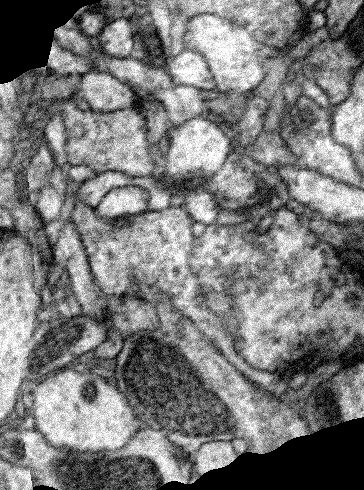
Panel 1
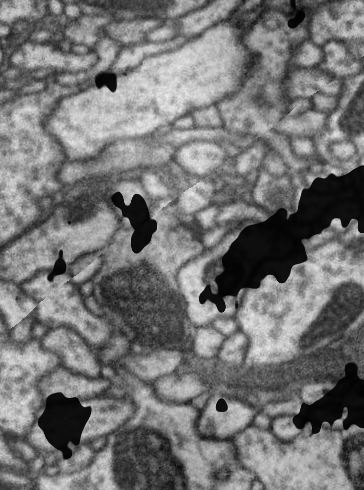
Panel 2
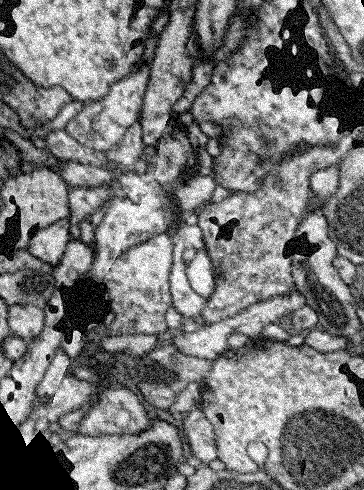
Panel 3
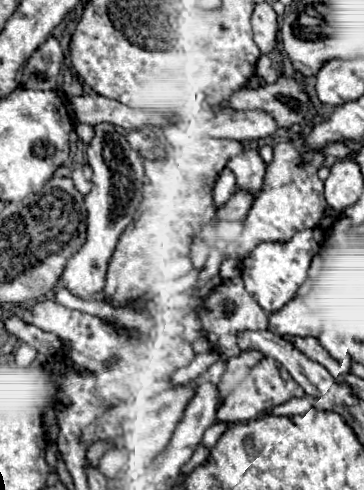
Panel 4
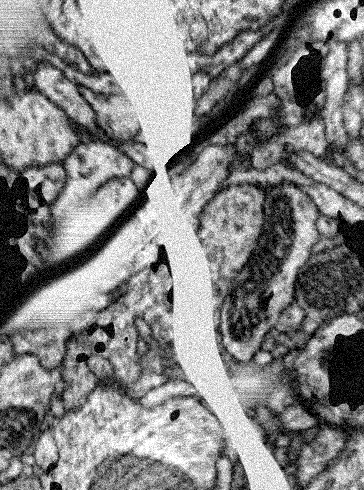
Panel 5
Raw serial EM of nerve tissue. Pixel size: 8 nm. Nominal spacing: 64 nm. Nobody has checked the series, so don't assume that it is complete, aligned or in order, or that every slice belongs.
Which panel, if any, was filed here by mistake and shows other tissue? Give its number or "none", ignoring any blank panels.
2

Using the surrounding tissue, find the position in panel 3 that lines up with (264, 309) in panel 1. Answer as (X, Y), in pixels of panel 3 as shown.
(293, 121)

